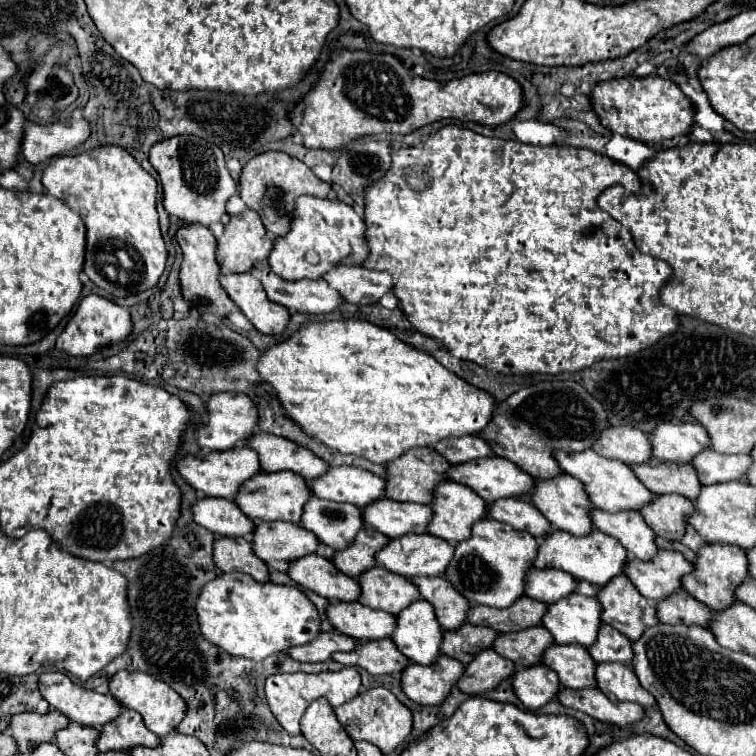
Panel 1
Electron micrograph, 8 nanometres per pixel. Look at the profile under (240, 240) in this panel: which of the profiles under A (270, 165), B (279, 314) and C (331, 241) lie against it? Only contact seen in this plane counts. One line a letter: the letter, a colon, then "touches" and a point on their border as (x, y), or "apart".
A: touches (262, 222)
B: touches (237, 273)
C: touches (272, 249)

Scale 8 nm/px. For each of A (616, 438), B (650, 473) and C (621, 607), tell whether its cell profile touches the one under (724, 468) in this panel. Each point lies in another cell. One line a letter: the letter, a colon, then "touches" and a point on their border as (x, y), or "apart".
A: apart
B: touches (697, 473)
C: apart

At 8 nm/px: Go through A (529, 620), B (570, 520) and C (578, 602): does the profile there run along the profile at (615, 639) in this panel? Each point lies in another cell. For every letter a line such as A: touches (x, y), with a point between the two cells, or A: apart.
A: apart
B: apart
C: touches (597, 637)

